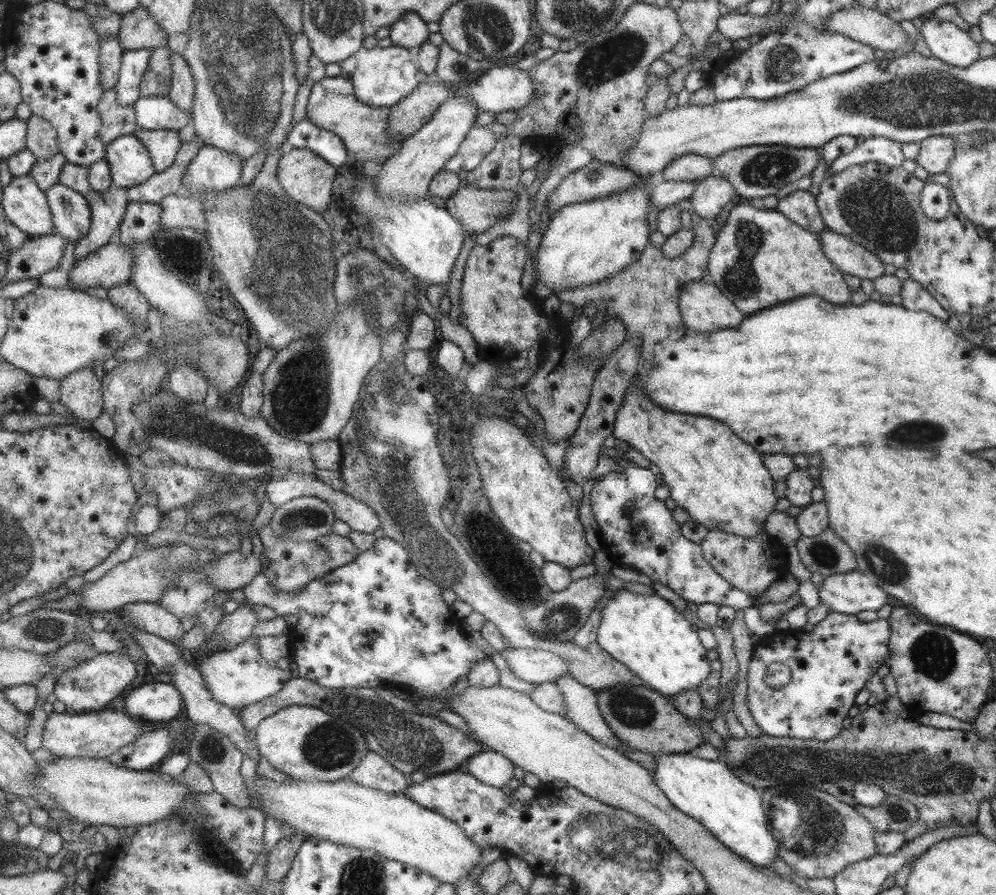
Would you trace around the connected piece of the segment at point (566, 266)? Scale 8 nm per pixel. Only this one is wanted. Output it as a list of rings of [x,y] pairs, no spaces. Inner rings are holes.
[[[647,182],[628,186],[621,190],[621,192],[615,192],[615,194],[611,194],[611,196],[607,196],[607,198],[597,198],[597,200],[591,200],[591,202],[579,202],[563,206],[549,218],[548,227],[536,248],[536,263],[531,264],[533,285],[535,286],[536,282],[541,283],[547,286],[547,288],[550,288],[551,294],[555,294],[557,291],[563,289],[591,285],[593,282],[601,282],[603,278],[611,278],[611,276],[619,274],[621,270],[625,270],[627,266],[638,260],[642,254],[642,250],[647,245],[647,236],[649,236],[649,230],[647,230],[647,208],[649,208],[649,184],[647,184]]]

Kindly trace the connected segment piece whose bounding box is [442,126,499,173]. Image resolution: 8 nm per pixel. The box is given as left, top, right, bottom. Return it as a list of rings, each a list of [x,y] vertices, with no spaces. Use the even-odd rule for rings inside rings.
[[[487,126],[469,128],[457,152],[445,162],[442,170],[451,173],[458,173],[460,170],[466,172],[474,170],[486,157],[486,154],[494,149],[498,137],[498,135],[493,135]]]

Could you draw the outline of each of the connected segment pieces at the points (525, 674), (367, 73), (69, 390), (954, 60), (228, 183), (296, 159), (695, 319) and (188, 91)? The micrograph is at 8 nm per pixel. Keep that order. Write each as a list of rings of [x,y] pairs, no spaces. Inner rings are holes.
[[[511,648],[500,653],[513,676],[531,685],[555,682],[561,674],[567,674],[567,663],[549,651]]]
[[[390,45],[389,47],[362,48],[355,53],[355,66],[346,75],[354,87],[354,94],[360,103],[367,106],[389,108],[397,105],[402,98],[409,96],[417,88],[417,68],[409,60],[405,47]]]
[[[91,368],[81,369],[62,380],[62,400],[80,420],[94,421],[104,412],[103,380]]]
[[[933,13],[922,21],[918,32],[929,48],[930,56],[949,66],[965,68],[979,60],[978,43],[969,37],[969,33],[952,22],[937,20]]]
[[[203,146],[197,158],[189,165],[183,178],[188,194],[205,194],[207,191],[225,191],[234,187],[239,180],[241,164],[233,153],[215,150],[213,146]]]
[[[291,148],[285,152],[278,161],[277,176],[279,186],[291,199],[319,214],[325,211],[327,204],[331,202],[331,182],[335,178],[335,168],[307,148]]]
[[[691,282],[678,299],[685,329],[691,333],[710,333],[735,328],[745,315],[713,283]]]
[[[171,50],[172,85],[169,97],[179,108],[192,116],[195,102],[196,84],[187,59]]]

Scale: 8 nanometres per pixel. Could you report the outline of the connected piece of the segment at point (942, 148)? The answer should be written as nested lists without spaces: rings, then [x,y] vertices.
[[[934,136],[919,142],[919,153],[914,162],[928,175],[946,173],[955,154],[955,140],[952,136]]]

